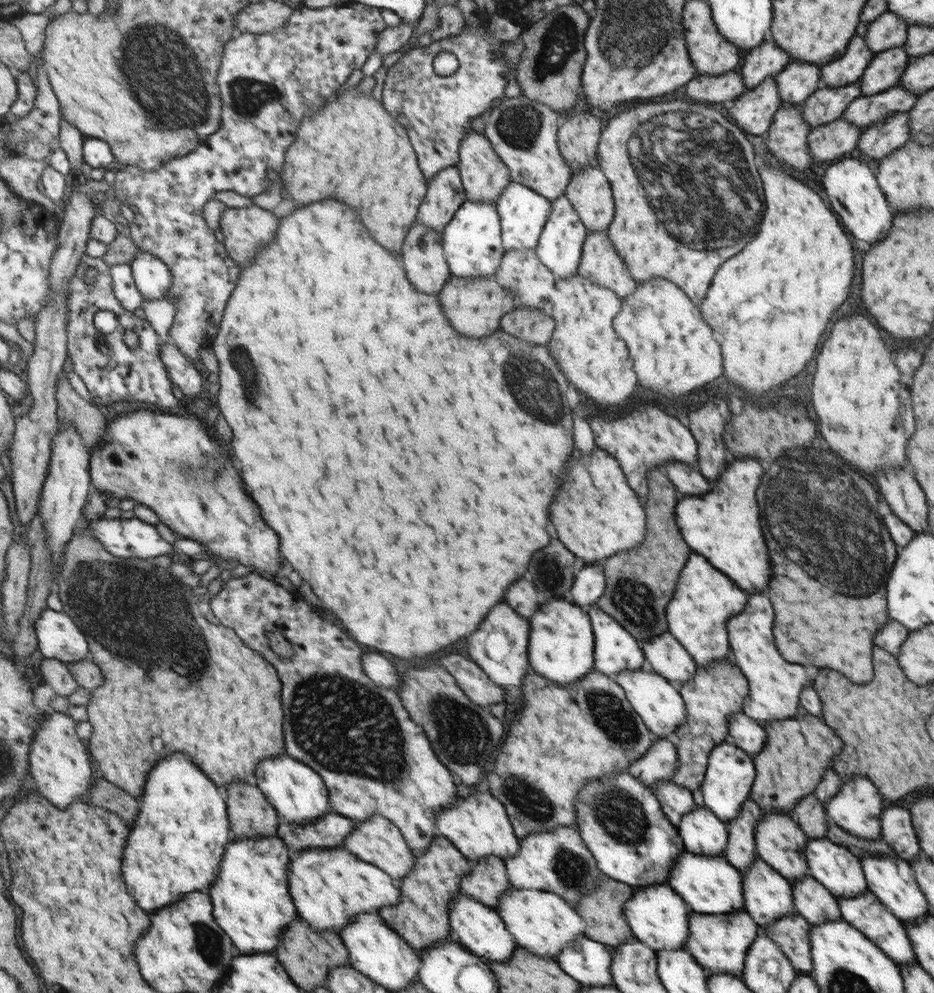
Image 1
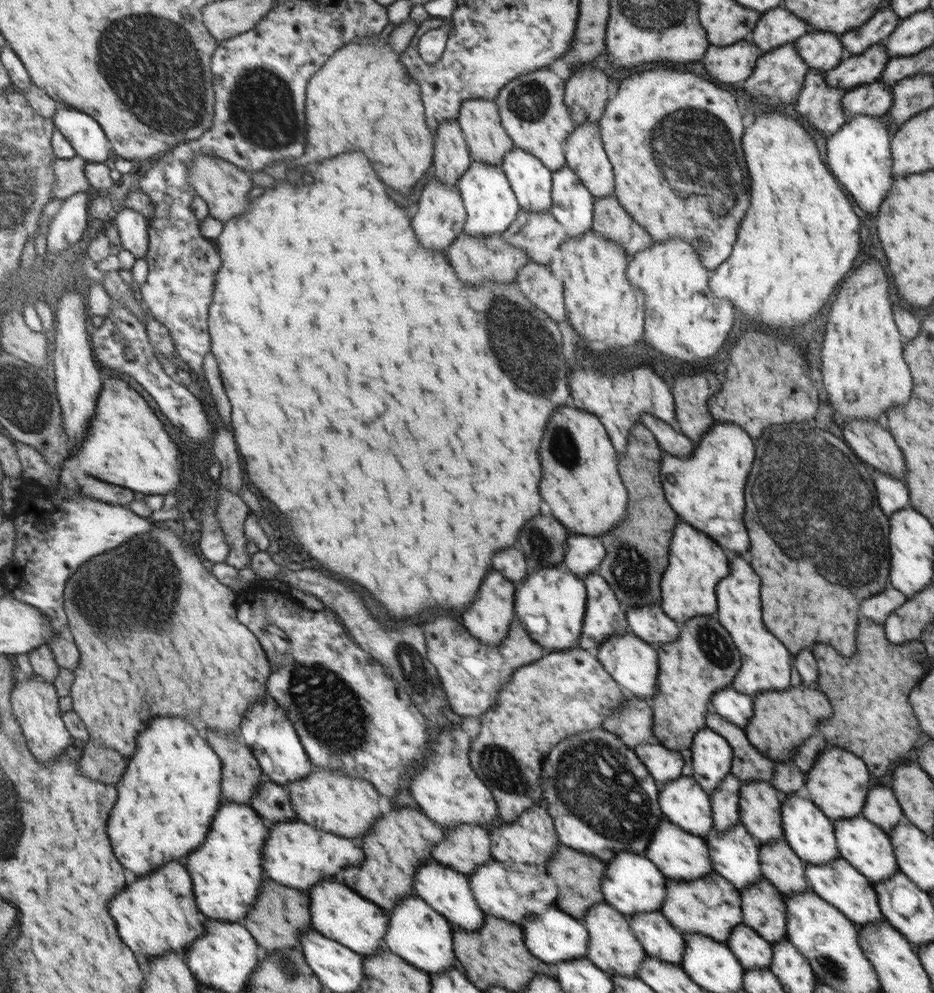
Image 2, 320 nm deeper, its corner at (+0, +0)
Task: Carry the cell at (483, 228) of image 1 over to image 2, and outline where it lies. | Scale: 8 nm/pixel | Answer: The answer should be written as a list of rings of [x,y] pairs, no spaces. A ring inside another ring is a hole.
[[[472,159],[472,162],[472,167],[465,172],[457,184],[464,196],[465,206],[468,210],[468,220],[463,231],[476,237],[488,237],[502,233],[516,218],[517,211],[521,209],[520,205],[500,166],[481,164],[475,159]]]

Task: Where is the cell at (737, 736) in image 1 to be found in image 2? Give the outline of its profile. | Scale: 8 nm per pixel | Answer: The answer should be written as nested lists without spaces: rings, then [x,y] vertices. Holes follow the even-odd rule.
[[[727,686],[713,692],[710,709],[727,722],[743,729],[752,715],[752,698]]]

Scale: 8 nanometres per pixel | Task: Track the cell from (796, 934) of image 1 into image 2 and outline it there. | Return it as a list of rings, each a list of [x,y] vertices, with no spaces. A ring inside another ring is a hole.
[[[761,877],[740,893],[740,911],[743,923],[752,928],[769,944],[786,939],[787,902],[785,895],[765,877]]]

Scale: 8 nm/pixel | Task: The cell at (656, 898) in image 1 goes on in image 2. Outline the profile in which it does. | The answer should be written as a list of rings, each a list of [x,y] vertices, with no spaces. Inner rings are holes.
[[[621,851],[605,863],[609,864],[609,868],[605,868],[605,880],[600,882],[600,888],[605,888],[603,902],[617,909],[617,912],[626,918],[637,913],[660,910],[665,896],[664,882],[666,877],[648,857]]]

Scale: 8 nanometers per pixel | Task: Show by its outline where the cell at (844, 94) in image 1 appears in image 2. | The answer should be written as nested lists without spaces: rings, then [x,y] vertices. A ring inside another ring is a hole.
[[[882,43],[869,45],[853,56],[843,56],[835,68],[826,70],[826,83],[845,89],[846,93],[851,87],[877,80],[887,60],[886,48]]]

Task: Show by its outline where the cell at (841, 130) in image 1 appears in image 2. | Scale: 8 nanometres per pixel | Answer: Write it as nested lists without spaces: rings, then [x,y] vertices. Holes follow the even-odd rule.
[[[877,80],[869,84],[860,84],[851,87],[843,97],[841,106],[846,120],[857,115],[869,115],[884,118],[893,103],[893,95],[883,81]]]

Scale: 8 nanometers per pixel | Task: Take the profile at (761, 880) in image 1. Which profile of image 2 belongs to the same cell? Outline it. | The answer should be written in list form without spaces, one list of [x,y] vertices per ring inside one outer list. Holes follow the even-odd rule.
[[[740,822],[728,831],[719,832],[713,828],[703,839],[707,842],[712,870],[727,879],[738,891],[763,877],[759,868],[758,843]]]

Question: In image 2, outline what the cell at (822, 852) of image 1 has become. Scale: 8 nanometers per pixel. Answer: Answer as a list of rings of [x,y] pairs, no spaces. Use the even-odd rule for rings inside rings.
[[[804,793],[785,795],[783,806],[780,808],[783,836],[789,848],[803,863],[825,864],[840,856],[836,847],[835,829],[832,821],[820,811]]]

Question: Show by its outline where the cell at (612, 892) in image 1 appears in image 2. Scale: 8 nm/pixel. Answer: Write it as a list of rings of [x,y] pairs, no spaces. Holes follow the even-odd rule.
[[[565,845],[557,846],[542,869],[548,873],[557,885],[555,906],[565,914],[581,921],[589,907],[603,902],[600,882],[606,863],[599,859],[573,850]]]

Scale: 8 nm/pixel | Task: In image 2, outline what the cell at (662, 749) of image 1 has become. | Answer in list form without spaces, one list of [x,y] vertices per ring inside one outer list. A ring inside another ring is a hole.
[[[624,691],[622,705],[604,716],[602,728],[619,737],[630,749],[636,744],[648,743],[652,734],[652,709],[649,702]]]

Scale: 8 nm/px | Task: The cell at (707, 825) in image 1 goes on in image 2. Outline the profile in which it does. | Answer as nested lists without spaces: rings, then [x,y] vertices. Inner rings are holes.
[[[681,775],[659,787],[659,805],[663,818],[685,832],[704,838],[713,829],[711,797],[692,776]]]

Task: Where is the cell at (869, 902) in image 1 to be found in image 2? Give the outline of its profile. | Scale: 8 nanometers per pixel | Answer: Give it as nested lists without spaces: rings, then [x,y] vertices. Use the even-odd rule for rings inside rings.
[[[839,856],[830,863],[820,865],[804,863],[804,875],[810,886],[809,890],[844,913],[853,924],[864,925],[884,920],[875,887],[843,857]]]

